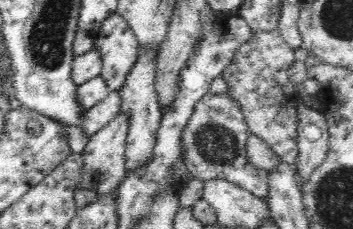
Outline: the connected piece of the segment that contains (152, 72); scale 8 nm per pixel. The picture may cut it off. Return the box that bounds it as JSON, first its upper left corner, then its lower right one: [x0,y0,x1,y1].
[119,49,162,171]

